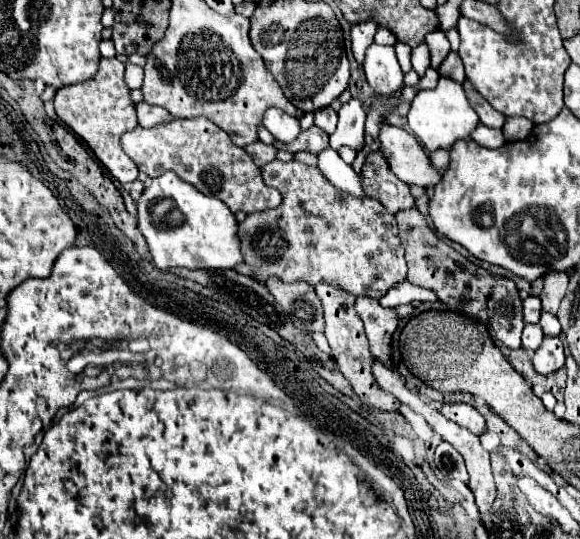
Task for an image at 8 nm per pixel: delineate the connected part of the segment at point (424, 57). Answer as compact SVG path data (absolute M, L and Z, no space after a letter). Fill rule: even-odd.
M422 43L412 49L412 69L422 77L428 67L430 67L430 51L428 45Z

